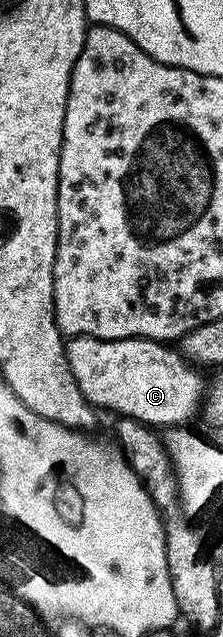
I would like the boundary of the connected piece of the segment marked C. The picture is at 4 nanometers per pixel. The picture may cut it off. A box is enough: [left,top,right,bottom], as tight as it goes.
[66,336,204,428]

